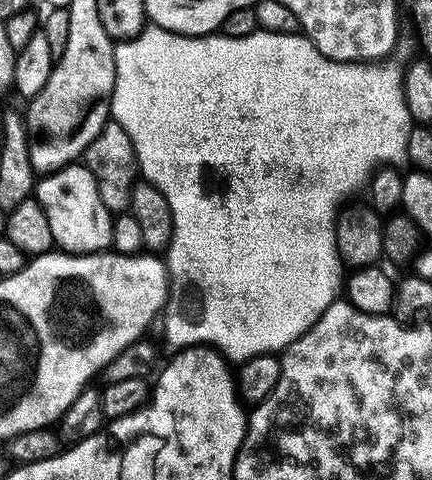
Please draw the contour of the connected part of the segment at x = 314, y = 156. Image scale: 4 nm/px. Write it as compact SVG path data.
M149 25L138 37L120 40L115 43L114 68L116 69L116 83L112 93L111 117L122 128L126 128L126 136L130 136L130 144L134 144L136 153L136 165L138 174L145 182L149 182L162 196L166 196L166 204L170 204L170 212L174 220L174 232L166 251L166 265L168 267L168 304L162 311L162 322L164 318L164 334L172 348L183 348L186 346L210 346L220 351L229 363L239 364L250 360L254 356L263 354L276 354L283 352L294 340L298 340L308 331L312 325L320 319L322 312L330 308L332 302L337 301L342 294L342 283L346 278L346 270L342 265L342 259L336 247L336 220L340 216L342 207L349 201L351 194L356 194L365 189L371 183L373 175L381 168L400 168L408 162L406 152L406 140L410 140L410 132L414 125L406 96L404 95L404 70L396 67L392 60L377 60L374 62L339 62L330 60L318 52L318 48L303 33L275 34L269 30L257 29L256 33L241 38L227 38L222 32L205 34L202 38L191 38L185 34L175 34L161 26Z

